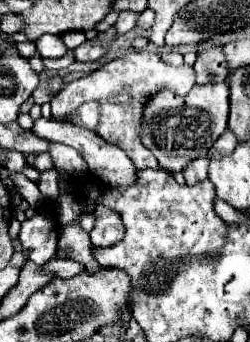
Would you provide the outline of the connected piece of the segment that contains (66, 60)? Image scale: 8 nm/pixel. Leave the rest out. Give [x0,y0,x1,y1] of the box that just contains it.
[45,49,75,71]

